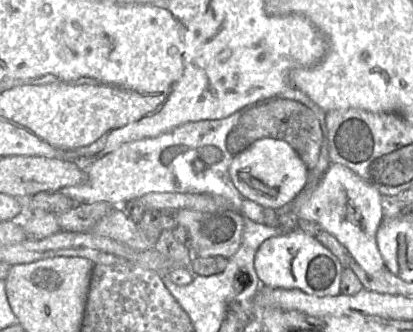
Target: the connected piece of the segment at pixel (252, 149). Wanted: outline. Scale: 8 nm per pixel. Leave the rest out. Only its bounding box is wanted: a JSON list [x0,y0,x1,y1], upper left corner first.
[229,138,309,210]

